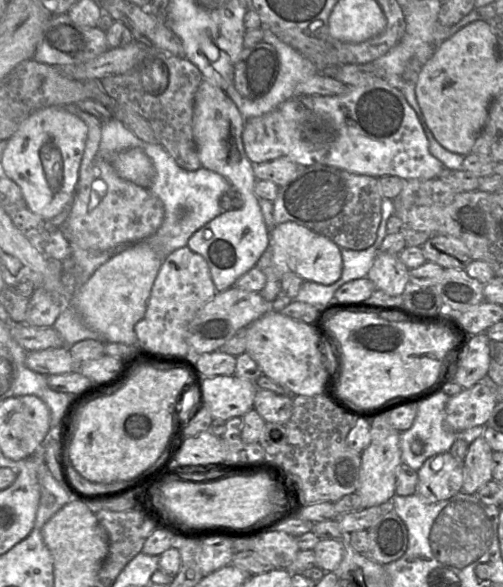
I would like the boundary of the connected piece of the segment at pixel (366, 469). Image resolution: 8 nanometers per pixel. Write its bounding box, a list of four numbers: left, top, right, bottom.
[356,413,402,508]

